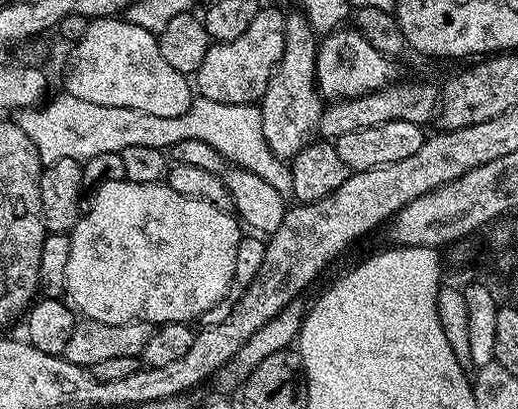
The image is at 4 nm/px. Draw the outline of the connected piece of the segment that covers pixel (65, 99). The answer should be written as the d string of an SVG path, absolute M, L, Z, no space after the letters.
M61 92L58 98L50 97L44 104L30 106L16 115L17 125L27 132L27 137L35 148L39 148L42 163L48 164L55 160L75 160L84 164L91 156L103 156L103 152L120 154L123 148L175 148L183 140L203 140L214 152L228 160L234 167L255 172L255 176L263 176L267 184L275 184L279 196L289 200L293 198L293 185L289 166L282 159L275 157L267 140L263 136L263 116L257 104L223 104L219 100L207 100L194 97L191 108L183 112L183 116L151 116L147 112L139 112L135 108L111 108L107 104L87 104L87 100L79 100L75 96Z

